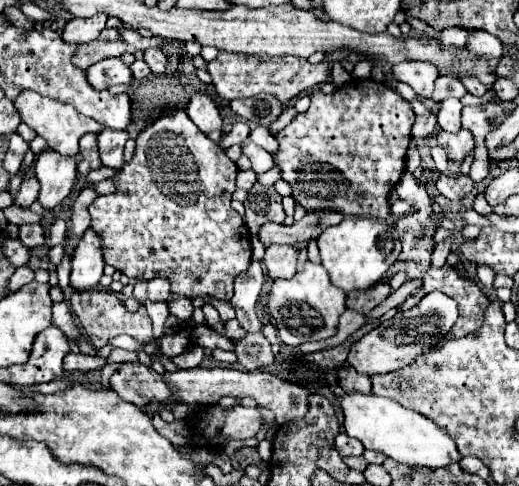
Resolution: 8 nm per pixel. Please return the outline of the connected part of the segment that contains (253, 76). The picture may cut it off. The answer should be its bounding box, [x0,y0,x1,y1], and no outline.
[206,51,330,103]

